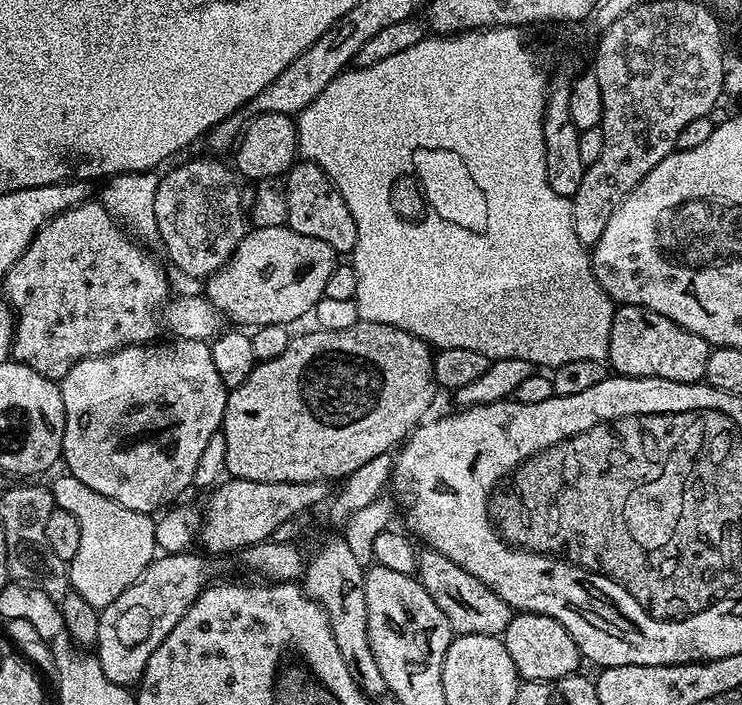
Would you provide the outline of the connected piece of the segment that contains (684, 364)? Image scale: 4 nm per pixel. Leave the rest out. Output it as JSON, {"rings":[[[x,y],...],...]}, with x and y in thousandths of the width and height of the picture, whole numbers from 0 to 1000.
{"rings":[[[842,431],[830,437],[822,462],[818,515],[832,533],[885,533],[903,542],[935,545],[949,539],[957,498],[945,477],[914,462],[903,451],[867,434]]]}

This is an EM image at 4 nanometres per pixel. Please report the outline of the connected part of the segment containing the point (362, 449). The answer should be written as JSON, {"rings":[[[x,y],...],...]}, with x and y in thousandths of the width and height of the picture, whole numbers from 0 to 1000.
{"rings":[[[488,452],[477,462],[472,462],[472,468],[419,470],[411,477],[395,475],[391,491],[385,491],[383,501],[375,502],[375,508],[369,508],[364,513],[346,515],[337,536],[332,536],[332,542],[326,542],[326,548],[309,555],[299,603],[302,658],[307,662],[306,674],[309,677],[337,684],[391,684],[392,687],[416,687],[425,681],[449,684],[447,681],[454,679],[453,682],[457,682],[460,678],[473,674],[501,650],[524,644],[535,633],[543,631],[555,609],[578,589],[578,586],[575,587],[577,577],[581,576],[588,556],[590,557],[590,546],[582,529],[585,499],[571,482],[565,482],[547,468],[536,468],[531,462],[520,462],[515,457],[493,457]]]}

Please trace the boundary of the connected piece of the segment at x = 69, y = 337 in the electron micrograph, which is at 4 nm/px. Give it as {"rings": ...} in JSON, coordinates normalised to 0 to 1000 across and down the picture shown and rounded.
{"rings":[[[133,287],[106,289],[65,312],[3,394],[4,424],[19,444],[15,509],[80,542],[106,511],[146,505],[173,488],[206,487],[218,460],[213,444],[229,413],[225,389],[193,350]]]}

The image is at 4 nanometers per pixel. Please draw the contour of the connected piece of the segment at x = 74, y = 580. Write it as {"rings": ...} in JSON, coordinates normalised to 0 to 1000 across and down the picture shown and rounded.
{"rings":[[[94,672],[85,674],[67,687],[74,719],[93,725],[105,738],[105,748],[109,752],[105,783],[90,801],[92,827],[94,834],[111,848],[116,848],[124,861],[136,865],[146,861],[148,854],[154,854],[173,831],[182,827],[206,790],[212,787],[210,738],[201,728],[170,723],[170,718],[132,701],[132,695],[121,695],[116,684],[105,684],[105,678]]]}

